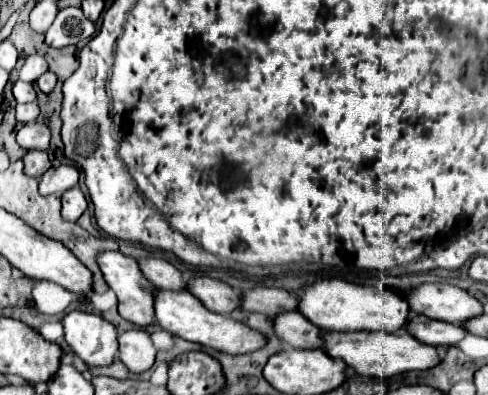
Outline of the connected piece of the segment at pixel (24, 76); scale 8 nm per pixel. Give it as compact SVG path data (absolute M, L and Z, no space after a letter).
M30 55L26 57L22 69L20 69L20 81L26 81L26 83L36 83L38 77L42 73L48 71L48 63L42 55Z

